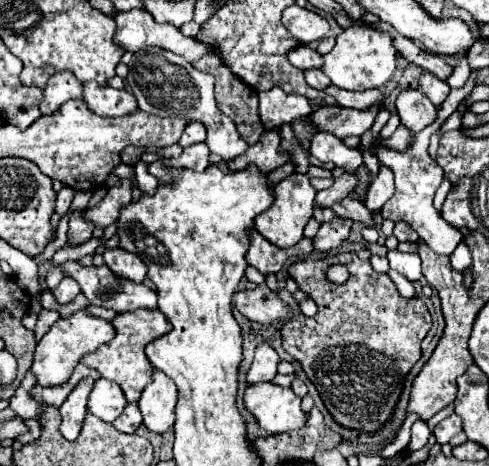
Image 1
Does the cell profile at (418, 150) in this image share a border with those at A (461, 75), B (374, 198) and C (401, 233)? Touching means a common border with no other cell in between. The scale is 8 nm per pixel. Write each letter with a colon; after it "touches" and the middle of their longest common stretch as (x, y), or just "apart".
A: touches (464, 84)
B: touches (394, 185)
C: touches (411, 227)

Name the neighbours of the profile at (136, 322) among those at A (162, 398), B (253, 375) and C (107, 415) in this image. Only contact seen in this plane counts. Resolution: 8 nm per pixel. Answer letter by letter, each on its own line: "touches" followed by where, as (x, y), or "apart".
A: touches (146, 385)
B: apart
C: touches (117, 385)

